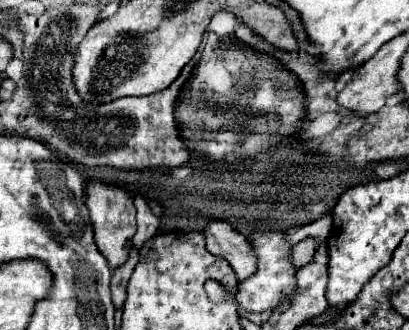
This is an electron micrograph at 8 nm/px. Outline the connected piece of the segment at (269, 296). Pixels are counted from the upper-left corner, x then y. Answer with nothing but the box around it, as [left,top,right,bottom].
[234,232,296,312]

